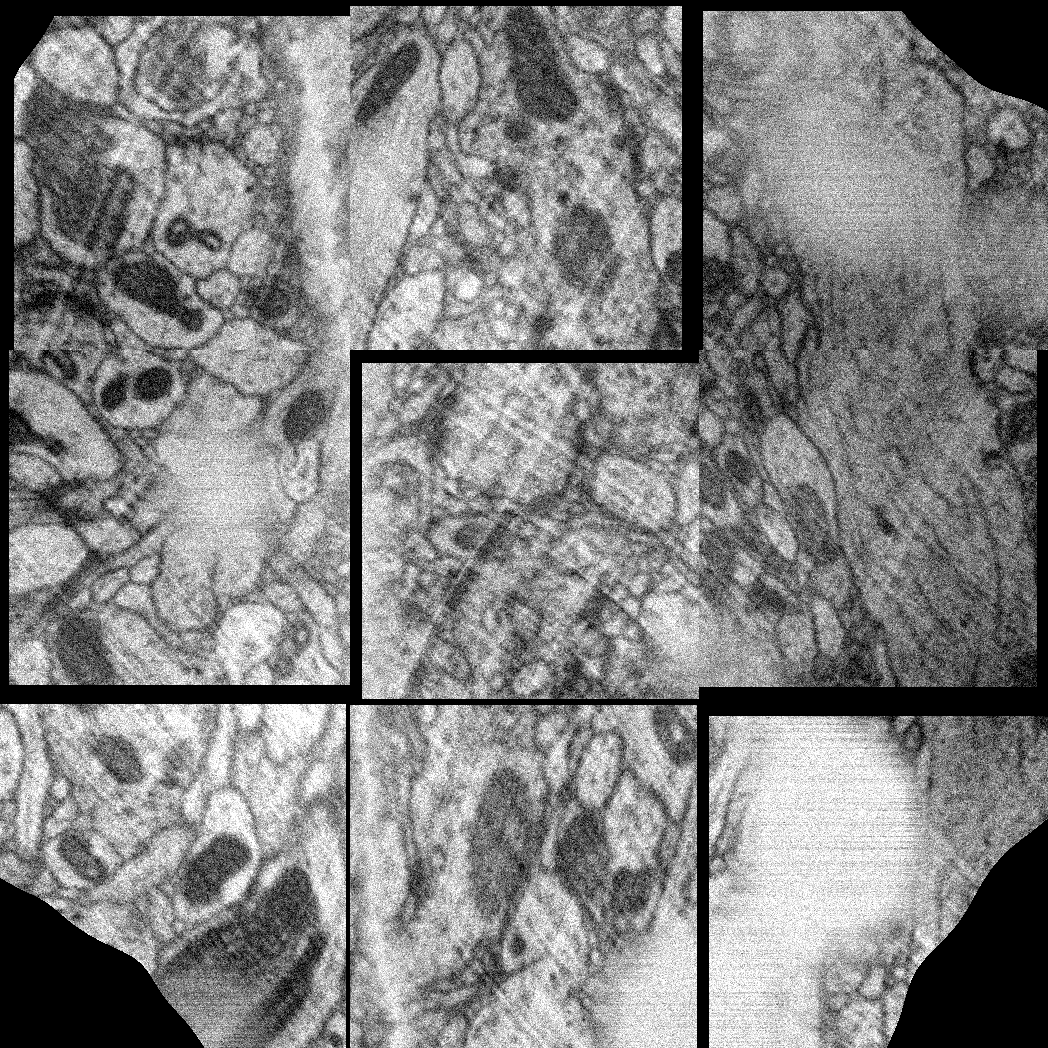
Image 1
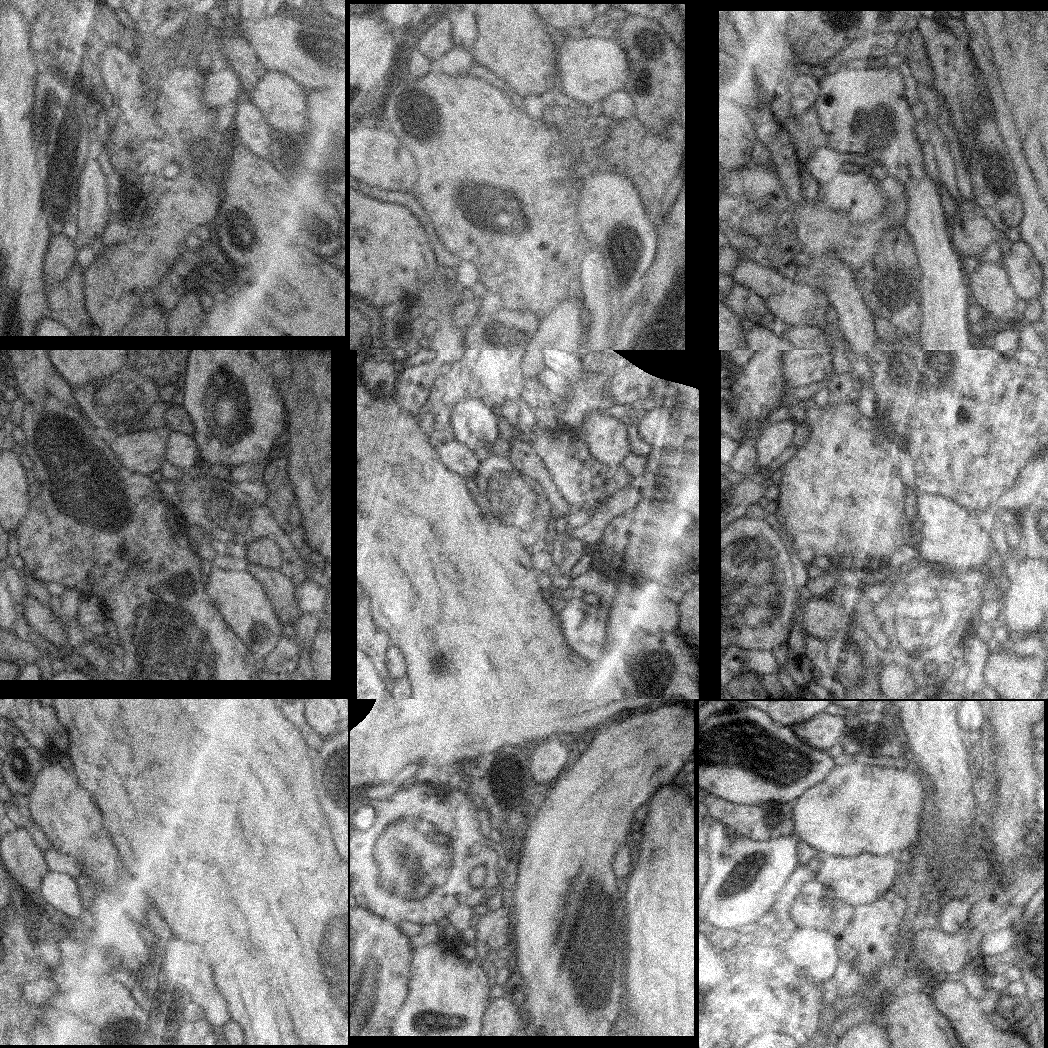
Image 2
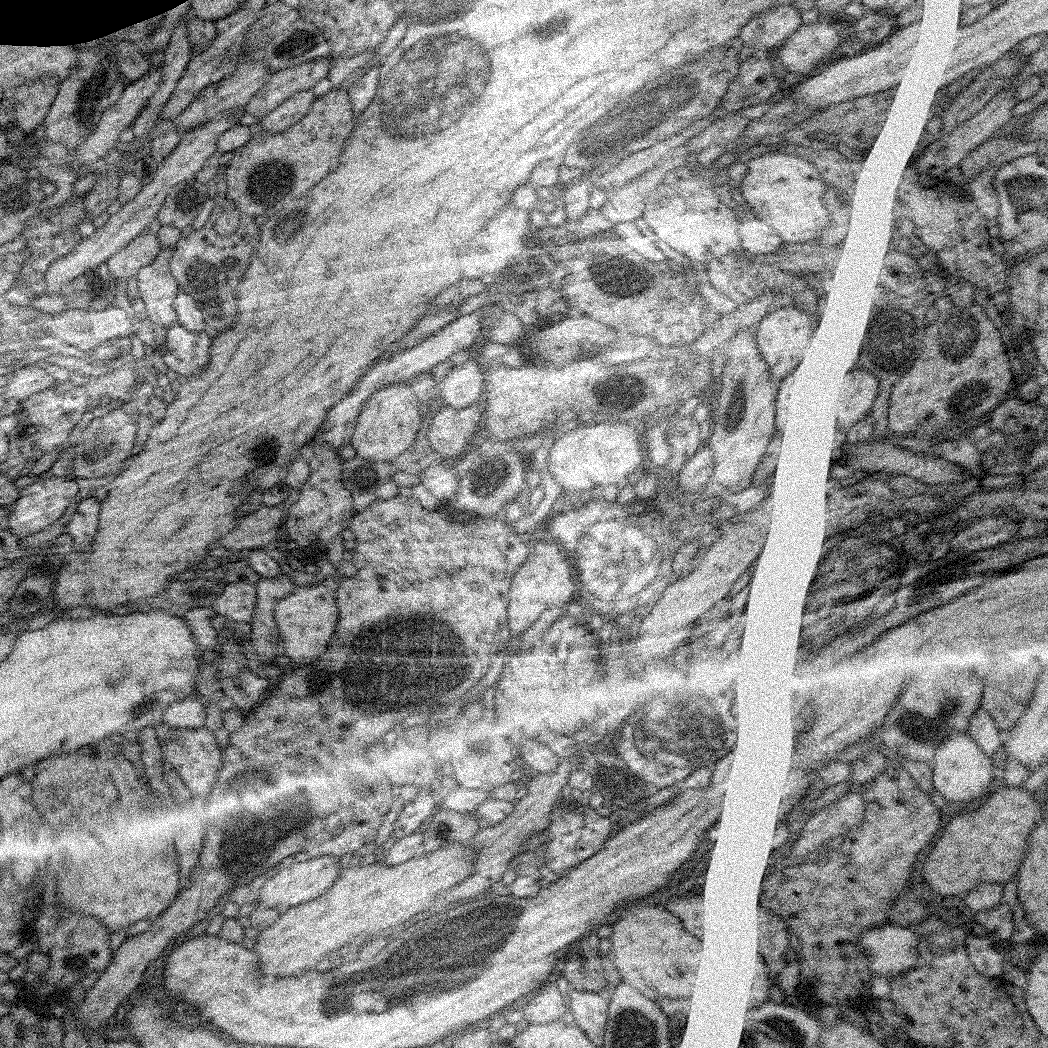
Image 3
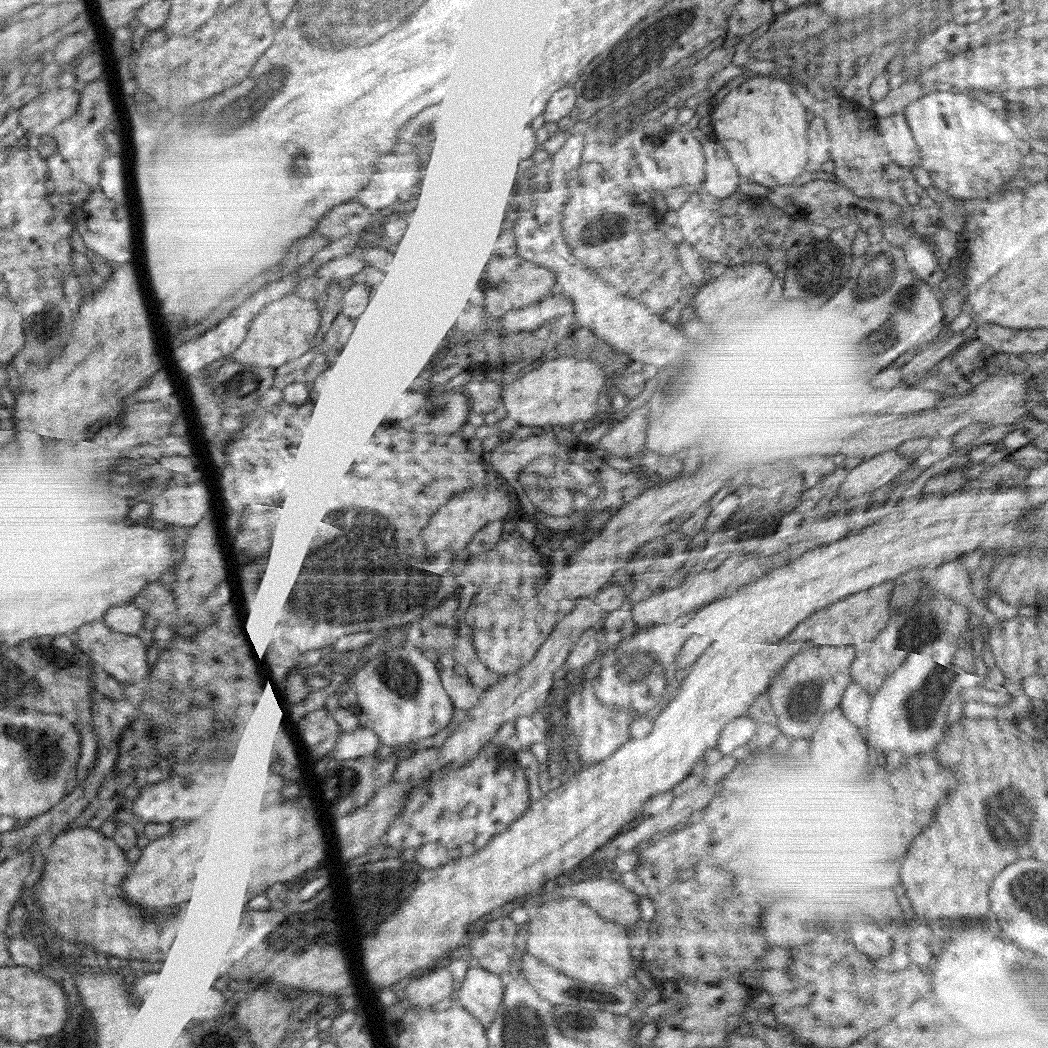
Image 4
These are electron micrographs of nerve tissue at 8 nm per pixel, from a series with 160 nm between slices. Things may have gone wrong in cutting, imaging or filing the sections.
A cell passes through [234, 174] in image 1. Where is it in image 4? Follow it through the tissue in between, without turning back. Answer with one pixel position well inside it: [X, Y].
[451, 1043]

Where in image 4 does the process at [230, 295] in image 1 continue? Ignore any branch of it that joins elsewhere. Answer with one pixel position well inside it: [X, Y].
[482, 993]

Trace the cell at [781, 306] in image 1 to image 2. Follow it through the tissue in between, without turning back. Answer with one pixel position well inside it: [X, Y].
[366, 639]

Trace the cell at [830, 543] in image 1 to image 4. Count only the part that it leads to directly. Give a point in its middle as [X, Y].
[284, 330]

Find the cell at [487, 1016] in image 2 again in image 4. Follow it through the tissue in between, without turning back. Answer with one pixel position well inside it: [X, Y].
[426, 991]

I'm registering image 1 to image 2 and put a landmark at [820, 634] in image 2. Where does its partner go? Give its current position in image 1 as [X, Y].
[450, 552]

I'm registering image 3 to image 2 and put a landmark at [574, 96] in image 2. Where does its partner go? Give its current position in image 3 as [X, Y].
[994, 758]

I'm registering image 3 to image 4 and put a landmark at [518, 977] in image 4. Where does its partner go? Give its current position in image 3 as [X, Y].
[619, 999]

